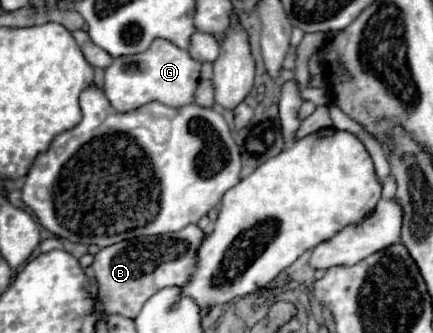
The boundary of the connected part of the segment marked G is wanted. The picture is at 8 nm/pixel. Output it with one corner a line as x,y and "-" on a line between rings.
156,40
152,46
134,56
120,56
104,74
104,94
116,112
132,112
148,102
162,102
172,108
188,106
194,102
202,64
196,62
186,50
180,50
168,40

